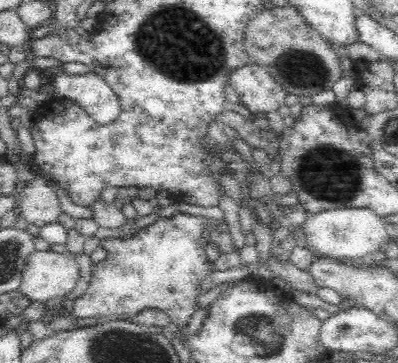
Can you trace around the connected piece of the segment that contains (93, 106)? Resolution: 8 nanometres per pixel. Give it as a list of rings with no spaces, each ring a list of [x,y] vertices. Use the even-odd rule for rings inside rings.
[[[64,71],[49,79],[52,98],[77,103],[98,125],[115,122],[121,114],[119,97],[101,76],[91,72],[71,76]]]

